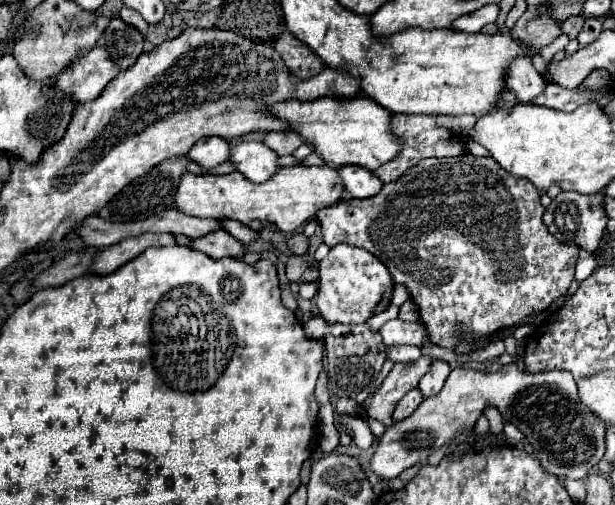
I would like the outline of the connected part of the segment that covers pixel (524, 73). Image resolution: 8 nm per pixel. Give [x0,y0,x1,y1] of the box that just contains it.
[506,57,546,103]

